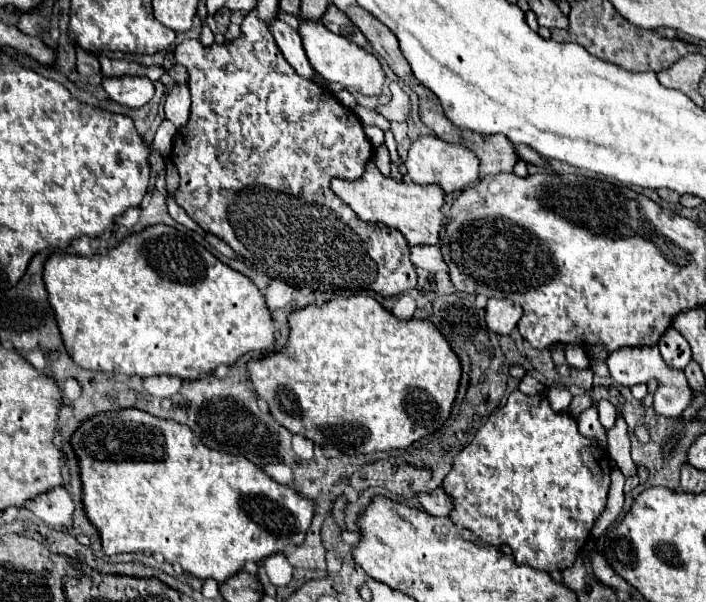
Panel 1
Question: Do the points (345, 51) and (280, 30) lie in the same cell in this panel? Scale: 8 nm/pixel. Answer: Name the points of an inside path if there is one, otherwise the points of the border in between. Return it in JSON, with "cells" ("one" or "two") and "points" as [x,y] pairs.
{"cells":"two","points":[[299,32],[302,40],[302,45],[304,46],[304,51],[306,52],[310,65],[314,68],[316,75]]}

